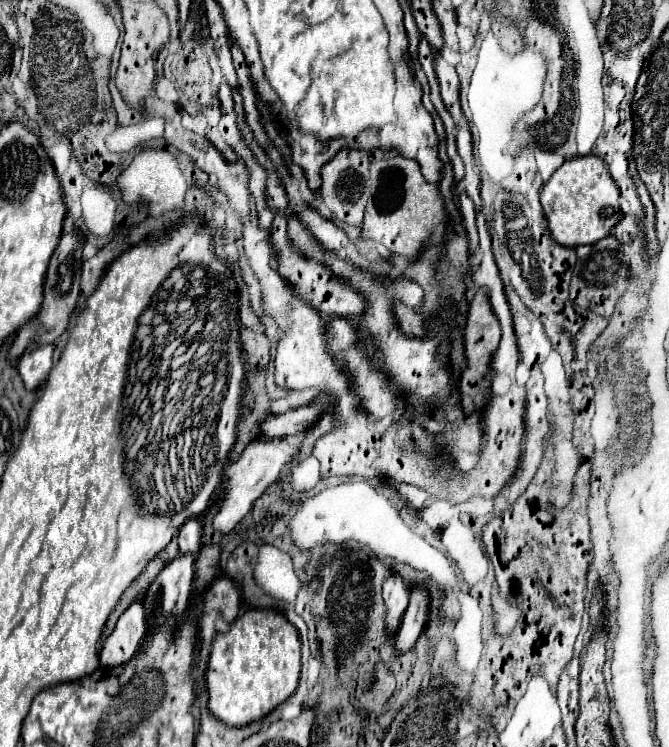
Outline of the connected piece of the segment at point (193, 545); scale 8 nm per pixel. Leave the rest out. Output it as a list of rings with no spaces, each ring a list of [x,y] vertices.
[[[188,519],[188,523],[184,523],[180,527],[178,545],[180,545],[182,553],[196,555],[196,551],[200,551],[200,547],[202,547],[202,529],[200,529],[200,523],[196,519]]]

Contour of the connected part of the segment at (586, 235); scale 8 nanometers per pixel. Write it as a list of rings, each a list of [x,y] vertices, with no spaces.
[[[594,155],[564,161],[564,165],[554,171],[554,175],[540,193],[540,201],[552,237],[566,247],[594,245],[606,235],[610,235],[610,231],[622,219],[618,197],[618,187],[610,177],[608,167],[602,159]]]

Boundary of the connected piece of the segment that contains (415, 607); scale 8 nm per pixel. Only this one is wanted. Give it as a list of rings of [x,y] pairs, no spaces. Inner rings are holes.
[[[414,587],[410,591],[410,605],[402,617],[402,625],[398,629],[396,637],[396,647],[398,651],[408,651],[414,647],[418,635],[422,633],[426,619],[428,619],[428,607],[430,607],[430,597],[424,591],[424,587]]]

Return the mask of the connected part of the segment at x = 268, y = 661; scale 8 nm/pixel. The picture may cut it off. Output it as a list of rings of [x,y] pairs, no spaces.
[[[250,609],[230,623],[230,629],[218,633],[212,643],[210,661],[206,669],[208,683],[208,709],[210,713],[230,727],[250,725],[266,717],[272,709],[284,703],[298,687],[300,679],[300,637],[296,627],[276,609]]]

